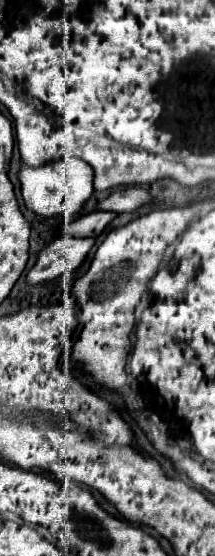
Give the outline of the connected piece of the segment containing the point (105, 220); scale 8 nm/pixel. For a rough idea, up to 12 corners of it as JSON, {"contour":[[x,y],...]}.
{"contour":[[116,212],[76,218],[66,232],[76,238],[100,236]]}

